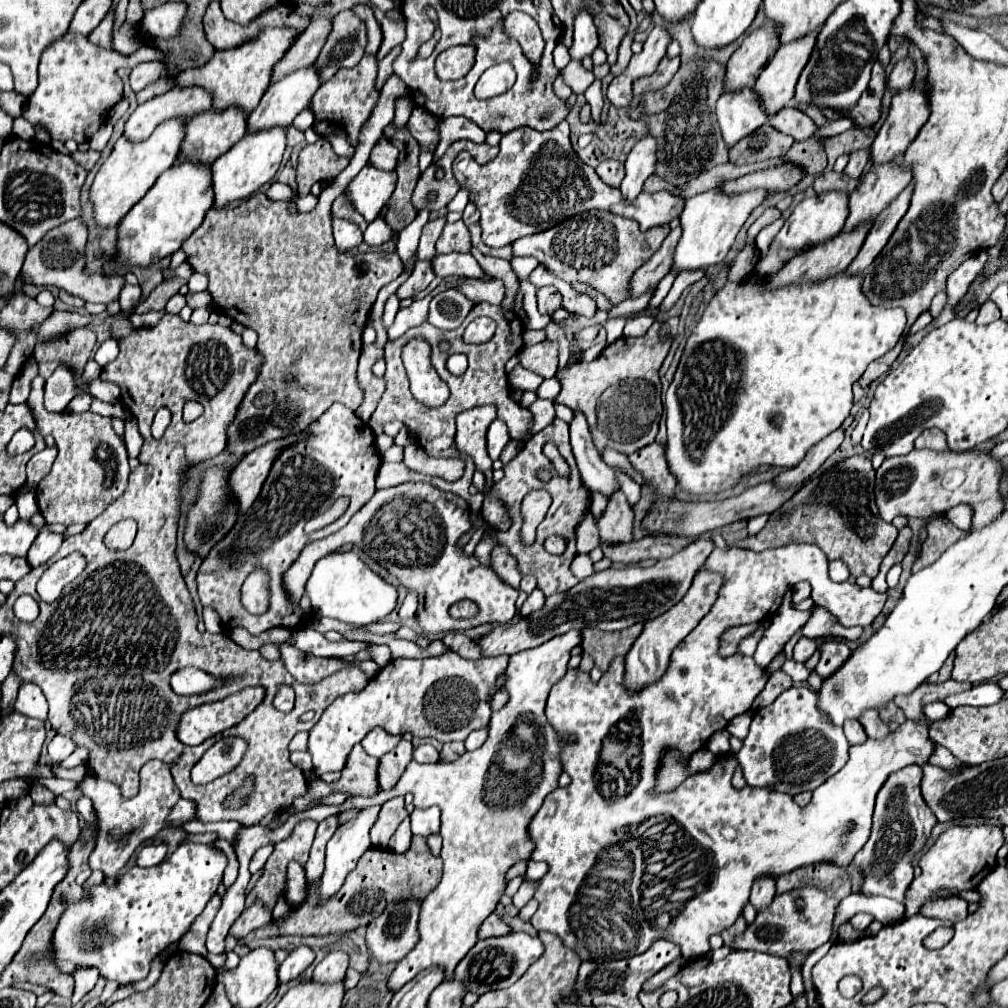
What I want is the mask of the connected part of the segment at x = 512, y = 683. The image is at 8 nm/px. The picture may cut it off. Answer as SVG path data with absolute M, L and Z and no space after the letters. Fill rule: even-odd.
M572 629L564 635L550 639L540 647L510 657L506 669L508 673L506 689L510 693L510 701L504 709L492 713L490 733L480 749L464 753L452 763L438 761L432 765L422 765L418 761L410 761L394 789L382 791L380 795L373 797L353 797L341 806L318 805L295 813L274 831L262 825L240 827L236 831L234 841L234 853L240 861L240 873L236 883L230 889L226 889L220 911L212 921L206 939L208 951L218 955L226 953L224 941L228 937L228 931L234 919L238 919L238 915L244 911L246 885L250 881L246 879L246 875L250 875L248 863L256 849L286 839L300 821L310 819L319 823L334 814L341 814L353 808L383 805L392 797L412 793L416 807L438 805L442 811L440 835L444 839L442 843L444 875L438 887L422 901L420 941L396 965L388 981L388 987L392 991L398 991L426 967L444 967L446 973L452 977L456 965L462 961L466 951L470 951L470 947L474 947L474 943L478 941L478 927L484 923L488 915L494 913L496 905L500 903L500 897L504 895L506 887L506 871L514 863L528 861L532 857L534 843L528 835L530 819L534 817L534 813L538 813L546 795L558 787L558 777L562 773L560 763L562 743L574 741L574 735L558 735L558 731L550 727L544 715L544 703L548 699L550 687L564 677L570 661L570 651L576 645L580 645L580 641L582 633L578 629ZM496 755L542 755L542 757L528 757L528 759L524 757L522 767L512 769L510 763L504 765L502 761L498 761Z

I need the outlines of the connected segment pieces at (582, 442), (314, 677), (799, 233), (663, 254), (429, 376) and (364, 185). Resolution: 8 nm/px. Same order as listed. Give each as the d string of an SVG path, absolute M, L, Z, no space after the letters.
M574 411L574 421L570 423L570 443L584 485L590 491L598 491L600 495L610 499L610 495L620 489L620 483L614 469L604 463L598 449L594 447L586 417L580 411Z
M286 643L282 645L282 661L284 661L286 669L294 675L294 679L304 685L314 685L314 683L322 681L324 677L347 667L364 669L370 678L380 671L380 667L374 661L346 662L341 659L324 659L324 657L304 653Z
M826 191L822 195L814 195L814 197L806 197L802 199L792 215L786 219L784 227L780 229L780 233L774 237L766 257L762 257L754 267L758 267L756 271L762 271L762 275L766 273L774 273L778 269L784 267L784 263L788 263L796 253L812 247L812 245L818 245L818 243L824 243L832 237L836 237L840 233L840 229L844 227L846 223L846 199L848 199L848 193L846 191Z
M680 227L672 229L670 235L664 239L662 247L634 273L634 277L630 281L632 297L638 297L644 291L658 285L658 281L670 271L670 263L674 261L674 247L676 247L676 243L678 243L678 239L682 235L680 231L682 231Z
M410 339L402 349L402 361L410 379L412 395L428 407L440 407L450 397L446 383L430 363L430 345L424 339Z
M366 165L358 177L346 187L346 197L358 209L360 215L370 223L388 203L396 187L396 173L384 173Z

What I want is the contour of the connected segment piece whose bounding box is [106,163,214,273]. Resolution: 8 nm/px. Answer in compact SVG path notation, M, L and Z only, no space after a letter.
M198 163L172 165L168 171L164 171L156 179L154 187L120 221L120 227L118 227L118 259L106 261L106 273L110 269L114 269L116 265L146 267L146 265L152 265L152 263L164 259L166 255L172 255L174 251L180 249L182 241L188 239L188 235L202 223L206 211L212 205L214 205L214 193L212 193L212 187L210 187L210 167L198 167Z

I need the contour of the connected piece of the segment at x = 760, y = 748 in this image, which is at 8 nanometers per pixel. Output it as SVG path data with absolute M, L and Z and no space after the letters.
M790 687L772 705L756 711L748 737L744 739L742 749L736 753L744 779L750 787L768 787L780 793L798 795L802 791L814 791L828 777L838 773L842 765L846 765L850 745L842 733L842 727L834 727L834 723L830 723L830 717L824 711L818 711L816 697L818 695L808 687Z

